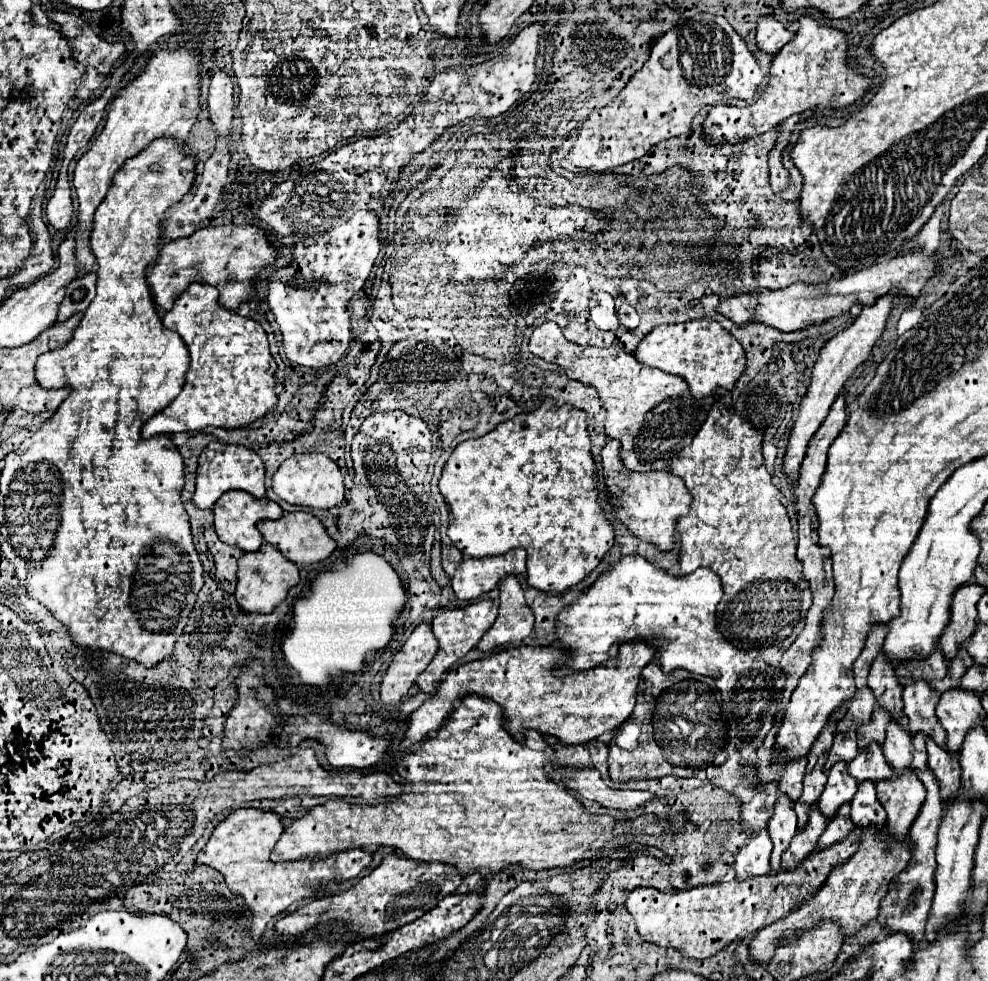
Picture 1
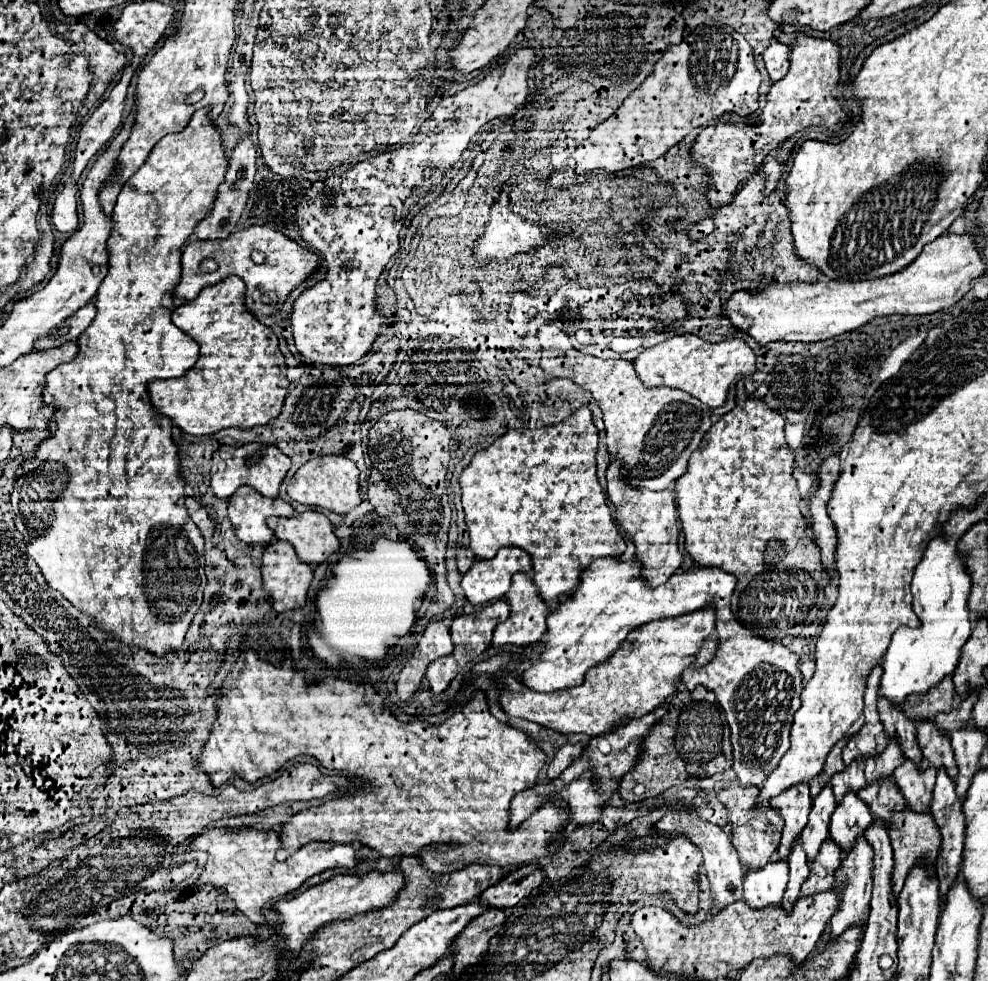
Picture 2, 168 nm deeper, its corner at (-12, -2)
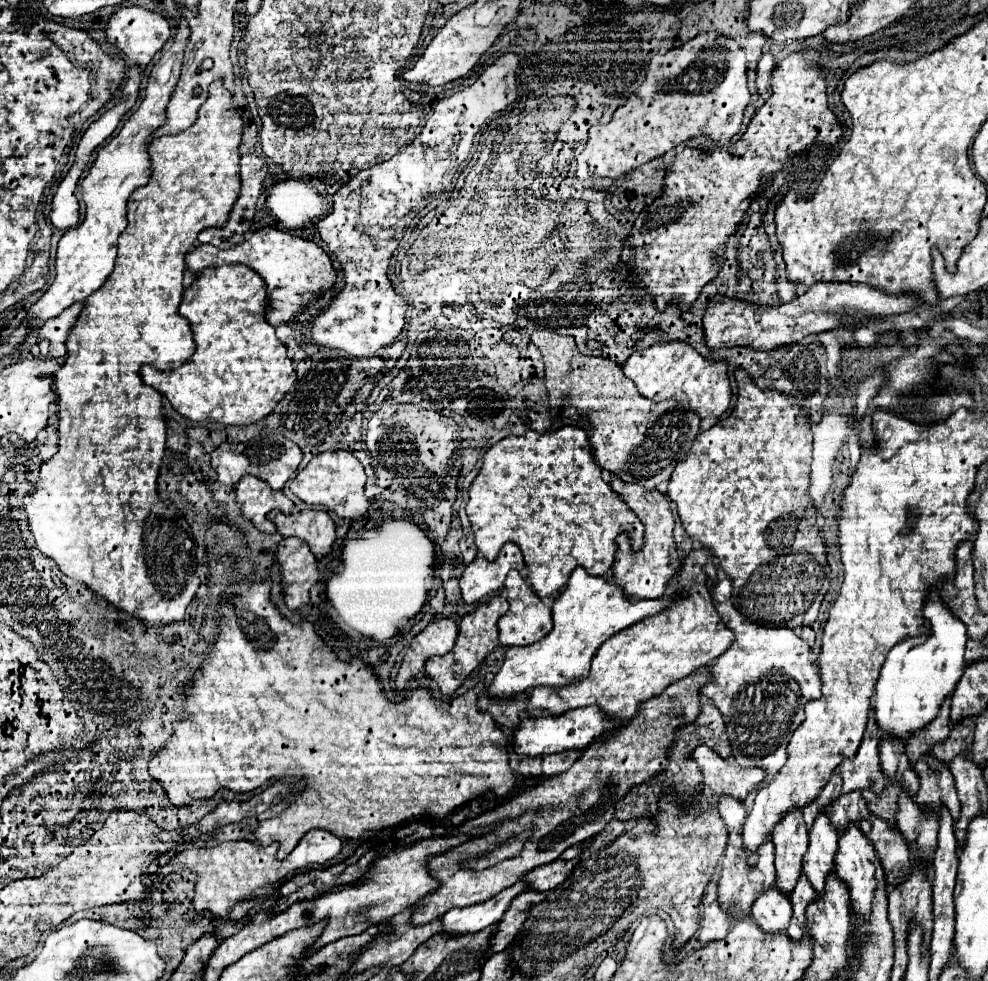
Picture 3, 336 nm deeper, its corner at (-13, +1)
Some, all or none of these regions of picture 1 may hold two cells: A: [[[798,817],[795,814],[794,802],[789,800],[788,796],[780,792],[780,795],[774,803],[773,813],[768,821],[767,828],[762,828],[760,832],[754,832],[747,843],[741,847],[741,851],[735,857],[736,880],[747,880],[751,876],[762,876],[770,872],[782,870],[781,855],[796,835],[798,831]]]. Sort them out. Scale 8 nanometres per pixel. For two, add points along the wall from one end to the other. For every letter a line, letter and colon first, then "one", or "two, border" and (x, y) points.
A: two, border (767, 828), (772, 843), (769, 858), (772, 871)

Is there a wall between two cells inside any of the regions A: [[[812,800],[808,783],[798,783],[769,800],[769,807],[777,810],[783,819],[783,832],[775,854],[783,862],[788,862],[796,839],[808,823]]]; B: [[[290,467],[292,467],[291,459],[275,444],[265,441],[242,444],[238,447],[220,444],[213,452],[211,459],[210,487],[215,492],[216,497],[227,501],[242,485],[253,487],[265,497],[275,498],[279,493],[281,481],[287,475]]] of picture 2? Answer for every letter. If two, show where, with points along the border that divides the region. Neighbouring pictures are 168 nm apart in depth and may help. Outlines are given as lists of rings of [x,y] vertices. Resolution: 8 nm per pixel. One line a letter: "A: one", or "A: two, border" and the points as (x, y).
A: one
B: one

